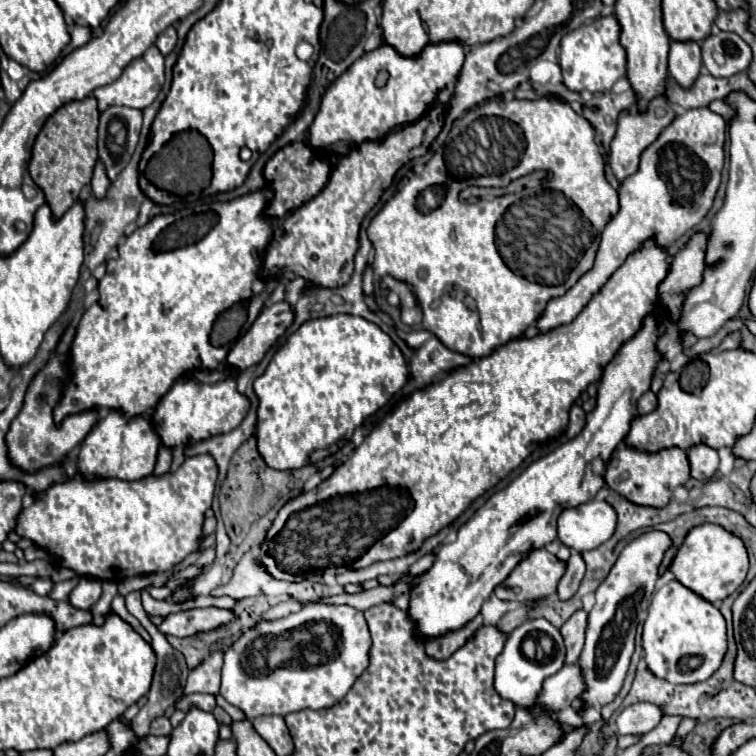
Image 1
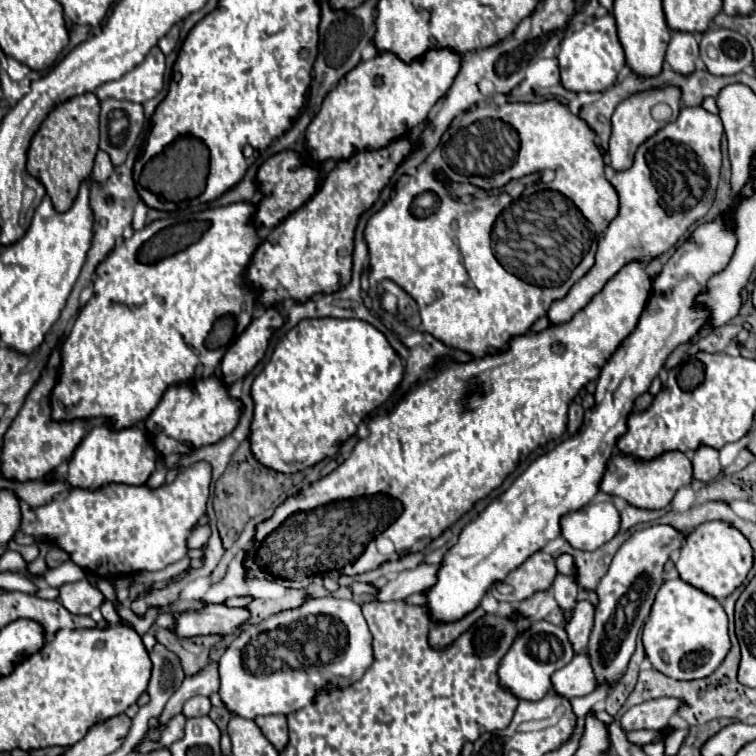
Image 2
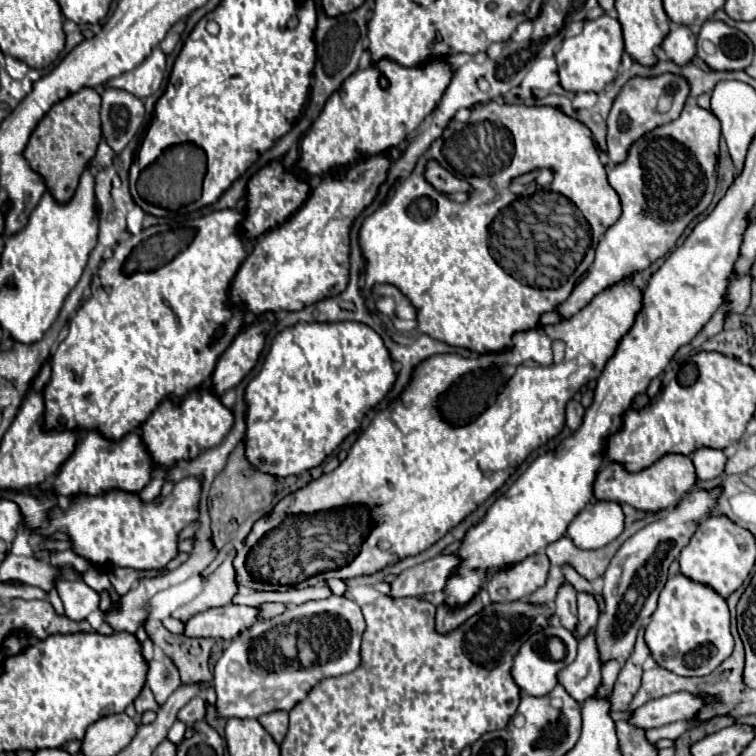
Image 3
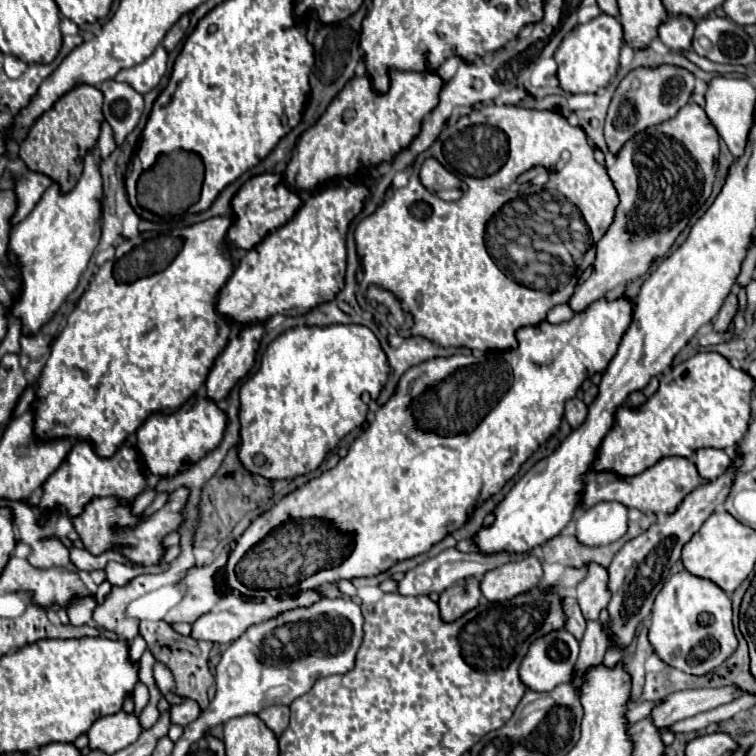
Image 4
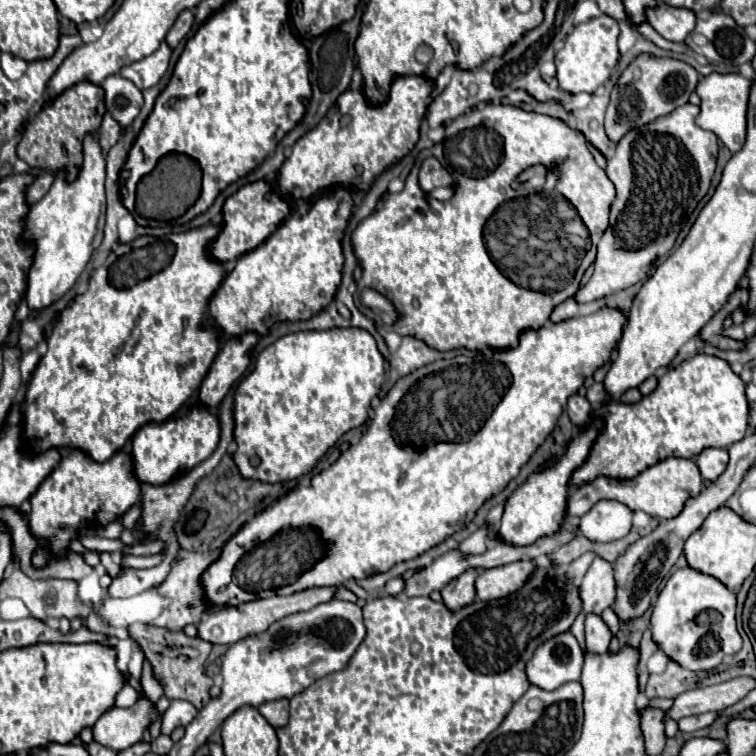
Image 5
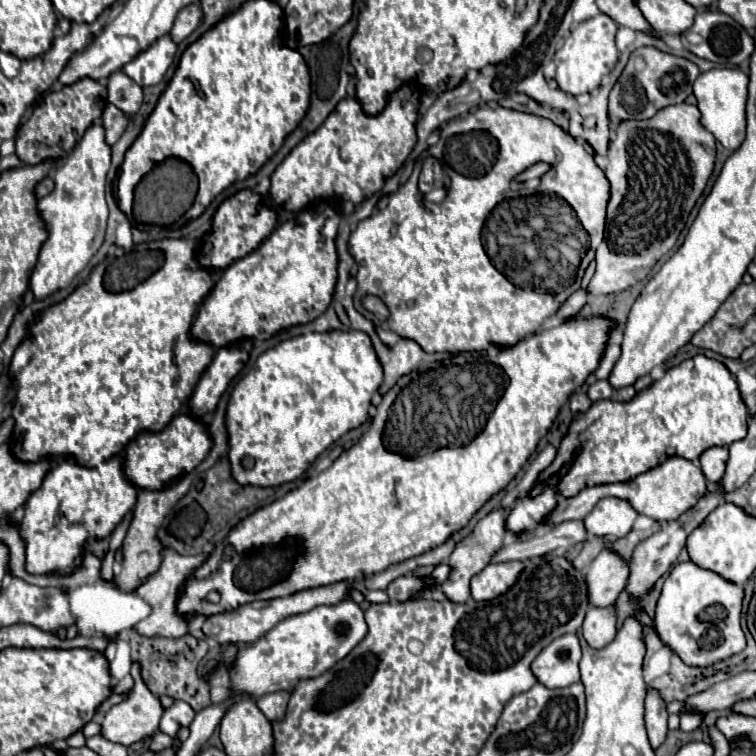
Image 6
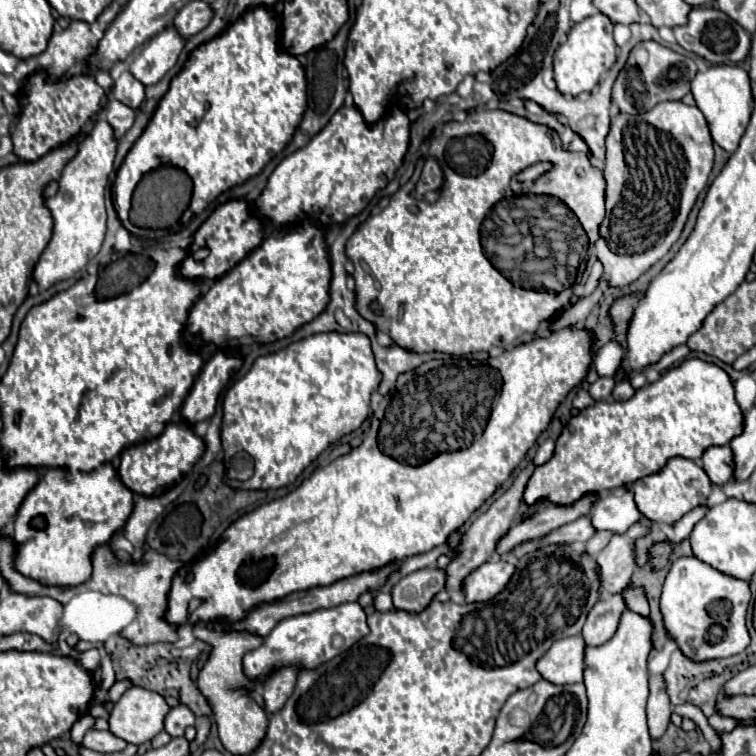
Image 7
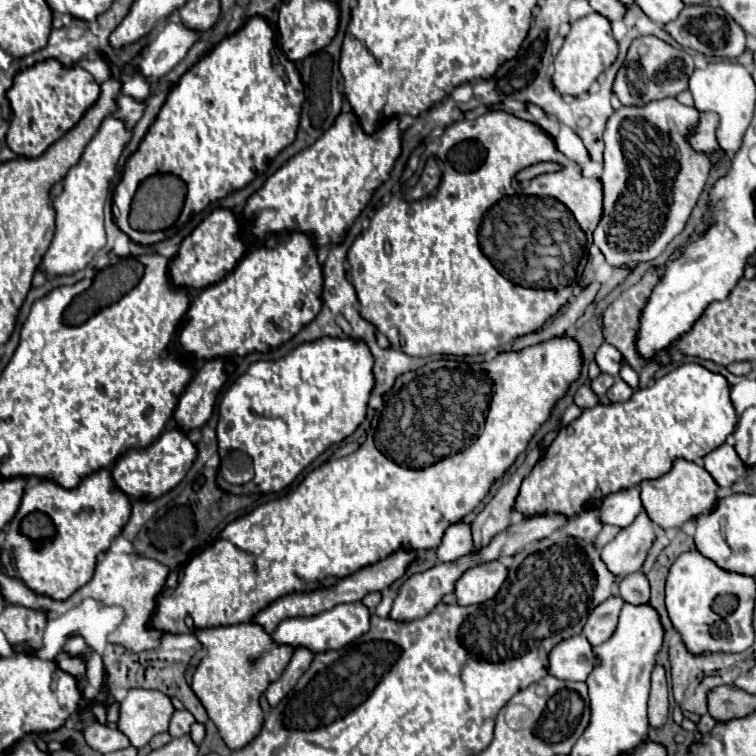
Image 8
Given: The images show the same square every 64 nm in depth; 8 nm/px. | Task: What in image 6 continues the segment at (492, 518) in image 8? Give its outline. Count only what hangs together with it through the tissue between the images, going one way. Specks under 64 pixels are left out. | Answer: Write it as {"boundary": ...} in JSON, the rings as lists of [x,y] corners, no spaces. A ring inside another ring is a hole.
{"boundary":[[[494,508],[482,520],[478,520],[478,524],[474,526],[474,530],[468,536],[464,536],[460,542],[456,542],[456,548],[448,558],[448,566],[452,566],[452,574],[448,576],[448,580],[442,586],[448,600],[466,602],[470,598],[470,578],[474,574],[478,574],[486,564],[490,564],[492,554],[496,554],[496,550],[500,550],[504,536],[508,534],[508,530],[504,526],[504,518],[508,518],[508,508]]]}

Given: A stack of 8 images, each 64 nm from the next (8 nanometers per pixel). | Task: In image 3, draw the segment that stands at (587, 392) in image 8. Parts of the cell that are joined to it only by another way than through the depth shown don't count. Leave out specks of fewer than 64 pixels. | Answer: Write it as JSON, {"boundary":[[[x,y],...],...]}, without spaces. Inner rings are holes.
{"boundary":[[[570,400],[566,404],[566,426],[574,432],[580,426],[582,418],[584,418],[584,406],[580,402],[576,402],[576,400]]]}

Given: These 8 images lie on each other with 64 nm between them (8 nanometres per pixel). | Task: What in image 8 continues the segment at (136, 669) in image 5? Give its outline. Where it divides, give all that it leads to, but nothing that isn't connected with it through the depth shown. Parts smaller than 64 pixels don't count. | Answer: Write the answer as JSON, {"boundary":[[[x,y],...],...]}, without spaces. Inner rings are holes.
{"boundary":[[[142,688],[128,690],[128,696],[120,702],[118,728],[130,738],[130,744],[134,748],[142,748],[142,746],[148,744],[148,740],[154,734],[160,734],[160,732],[168,730],[172,714],[174,714],[174,706],[172,706],[172,700],[166,694],[156,692],[156,690],[142,690]]]}

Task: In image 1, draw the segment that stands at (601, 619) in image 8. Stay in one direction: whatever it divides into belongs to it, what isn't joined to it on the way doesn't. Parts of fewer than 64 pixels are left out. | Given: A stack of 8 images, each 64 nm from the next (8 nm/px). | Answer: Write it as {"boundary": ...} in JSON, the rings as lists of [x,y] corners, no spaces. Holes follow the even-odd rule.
{"boundary":[[[580,664],[564,666],[550,678],[546,678],[538,702],[546,706],[554,718],[568,726],[580,726],[582,718],[572,710],[570,702],[584,694],[584,674],[580,674]]]}

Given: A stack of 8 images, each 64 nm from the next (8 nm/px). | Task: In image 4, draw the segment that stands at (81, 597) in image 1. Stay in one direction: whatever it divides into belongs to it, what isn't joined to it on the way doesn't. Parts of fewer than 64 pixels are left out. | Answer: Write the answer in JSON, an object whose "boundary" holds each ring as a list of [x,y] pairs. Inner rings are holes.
{"boundary":[[[84,598],[84,600],[76,600],[72,606],[74,608],[68,610],[70,624],[72,626],[82,626],[92,618],[92,606],[96,606],[96,600],[94,598]]]}

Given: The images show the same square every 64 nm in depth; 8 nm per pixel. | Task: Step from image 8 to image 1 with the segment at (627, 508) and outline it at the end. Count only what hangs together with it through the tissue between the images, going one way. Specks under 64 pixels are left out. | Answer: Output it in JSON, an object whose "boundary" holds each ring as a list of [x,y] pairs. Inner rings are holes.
{"boundary":[[[590,500],[578,508],[568,508],[558,518],[558,538],[570,550],[594,550],[612,538],[616,530],[616,510],[608,502]]]}

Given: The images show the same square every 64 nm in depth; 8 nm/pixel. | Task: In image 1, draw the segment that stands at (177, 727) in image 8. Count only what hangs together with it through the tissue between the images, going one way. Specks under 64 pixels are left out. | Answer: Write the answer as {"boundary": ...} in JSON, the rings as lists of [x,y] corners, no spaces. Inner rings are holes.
{"boundary":[[[190,694],[190,696],[184,696],[180,702],[168,708],[165,716],[170,718],[176,710],[188,712],[188,710],[192,710],[192,708],[198,708],[198,710],[204,710],[204,712],[212,712],[214,706],[216,706],[214,696],[210,696],[210,694]]]}

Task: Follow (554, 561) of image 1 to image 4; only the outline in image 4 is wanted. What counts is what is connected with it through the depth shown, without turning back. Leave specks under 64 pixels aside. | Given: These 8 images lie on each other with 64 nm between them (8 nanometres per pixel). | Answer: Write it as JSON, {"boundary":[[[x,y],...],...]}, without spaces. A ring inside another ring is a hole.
{"boundary":[[[528,556],[524,560],[508,562],[500,568],[486,572],[480,580],[480,590],[484,598],[500,602],[536,588],[540,578],[542,578],[542,566],[538,558]]]}

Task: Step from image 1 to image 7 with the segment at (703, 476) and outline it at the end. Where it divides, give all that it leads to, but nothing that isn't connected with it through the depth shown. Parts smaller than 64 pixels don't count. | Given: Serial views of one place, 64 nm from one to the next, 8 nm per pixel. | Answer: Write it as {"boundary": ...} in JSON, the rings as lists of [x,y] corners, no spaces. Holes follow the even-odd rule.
{"boundary":[[[714,446],[704,452],[702,468],[706,470],[712,484],[724,486],[726,482],[732,480],[732,470],[734,470],[732,458],[734,458],[734,454],[732,454],[730,446]]]}

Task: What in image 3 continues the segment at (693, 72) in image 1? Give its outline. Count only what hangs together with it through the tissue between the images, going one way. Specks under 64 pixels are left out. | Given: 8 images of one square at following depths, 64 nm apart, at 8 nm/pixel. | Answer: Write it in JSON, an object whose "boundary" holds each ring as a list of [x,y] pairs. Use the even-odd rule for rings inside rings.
{"boundary":[[[672,24],[668,38],[664,38],[662,48],[666,56],[678,64],[686,64],[696,54],[696,36],[690,26]]]}

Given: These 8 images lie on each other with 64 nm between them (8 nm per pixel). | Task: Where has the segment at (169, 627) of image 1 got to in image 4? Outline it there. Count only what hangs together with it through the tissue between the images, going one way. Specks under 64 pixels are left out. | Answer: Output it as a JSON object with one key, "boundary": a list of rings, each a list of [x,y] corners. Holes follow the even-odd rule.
{"boundary":[[[304,590],[304,592],[298,592],[294,598],[290,598],[290,596],[276,596],[276,598],[264,600],[264,602],[243,602],[232,592],[208,614],[200,616],[192,624],[192,638],[208,640],[208,642],[220,642],[220,644],[230,644],[236,638],[240,638],[240,634],[244,634],[244,630],[248,630],[250,626],[256,626],[256,624],[266,622],[270,618],[276,618],[276,616],[288,612],[288,610],[294,610],[294,608],[308,608],[308,606],[312,606],[314,602],[318,602],[322,598],[324,596],[320,592],[316,592],[316,590]]]}

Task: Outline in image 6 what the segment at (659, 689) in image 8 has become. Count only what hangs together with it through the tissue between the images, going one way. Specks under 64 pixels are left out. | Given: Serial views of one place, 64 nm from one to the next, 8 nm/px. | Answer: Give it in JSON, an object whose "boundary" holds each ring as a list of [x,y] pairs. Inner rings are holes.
{"boundary":[[[648,690],[646,696],[646,730],[648,730],[648,738],[652,748],[658,748],[668,732],[668,710],[666,710],[666,702],[664,698],[660,698],[660,694],[656,694],[656,690]]]}

